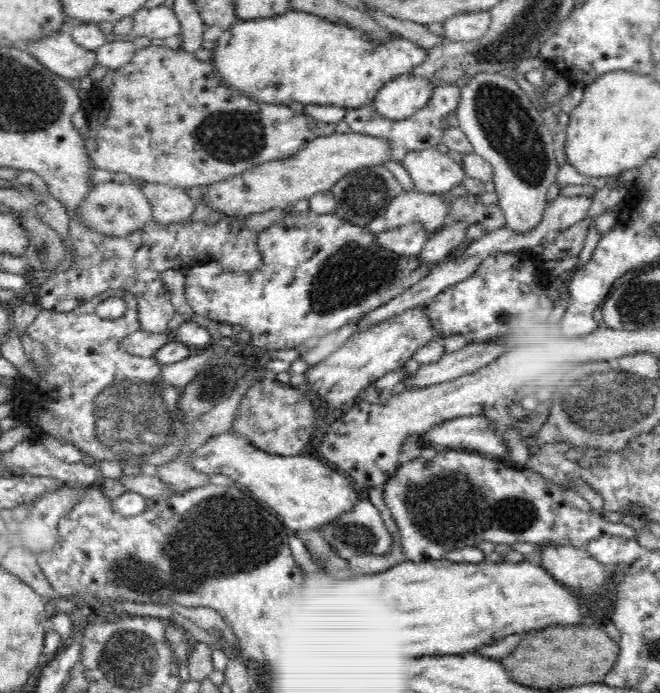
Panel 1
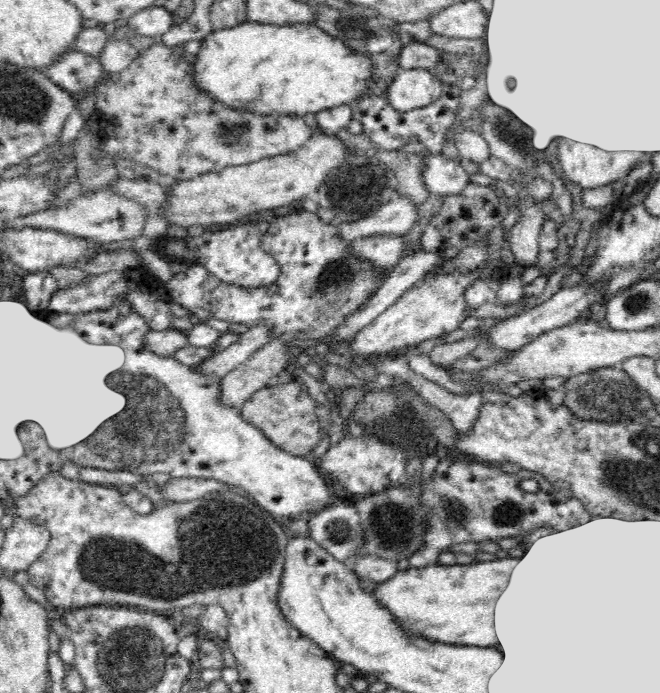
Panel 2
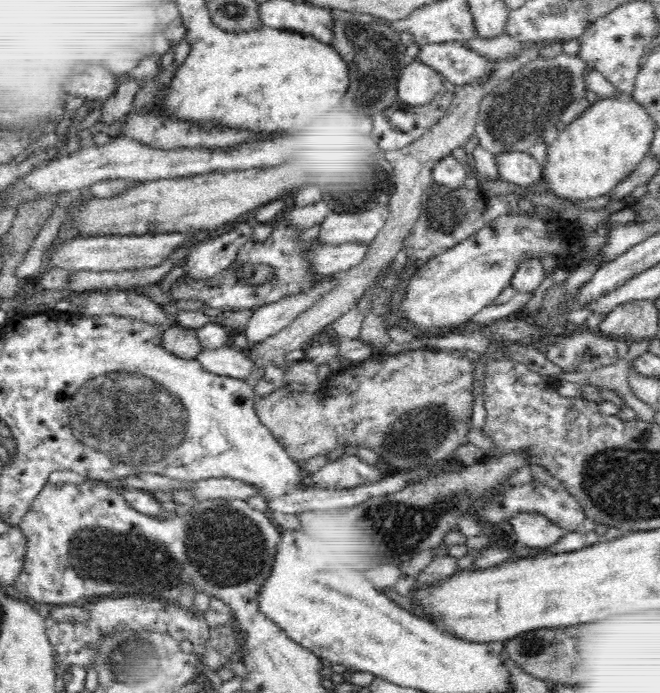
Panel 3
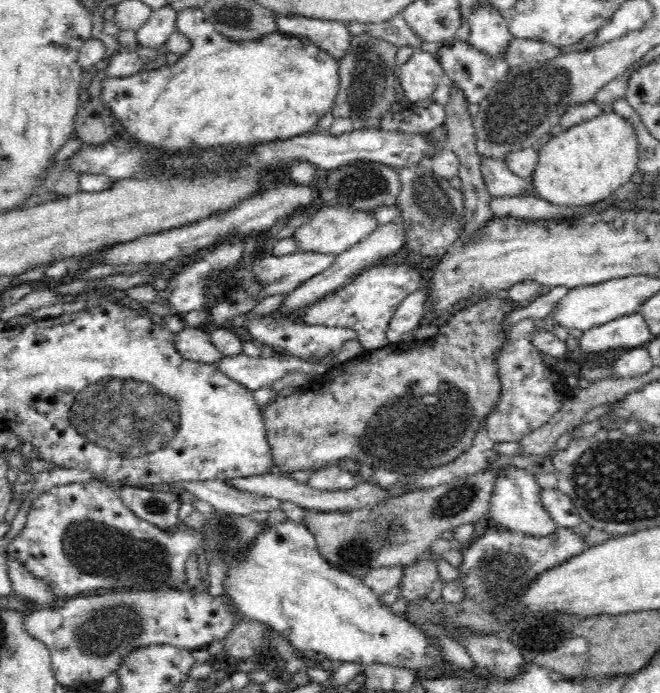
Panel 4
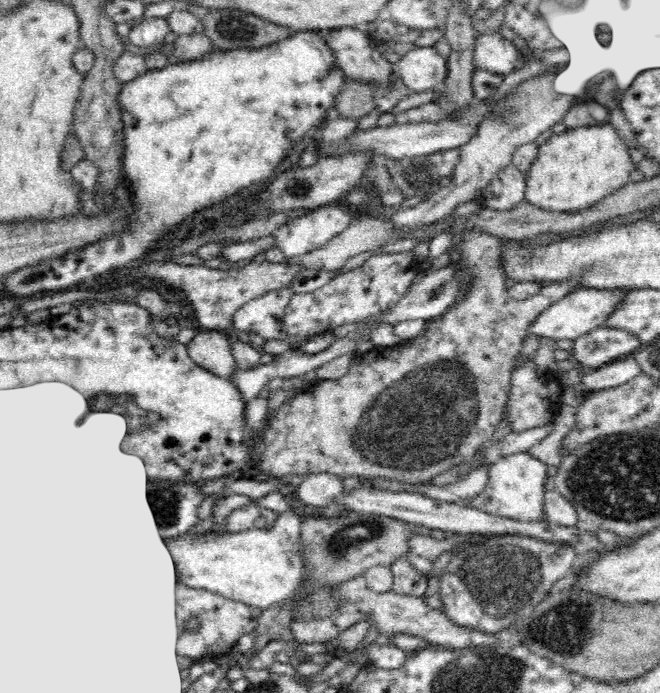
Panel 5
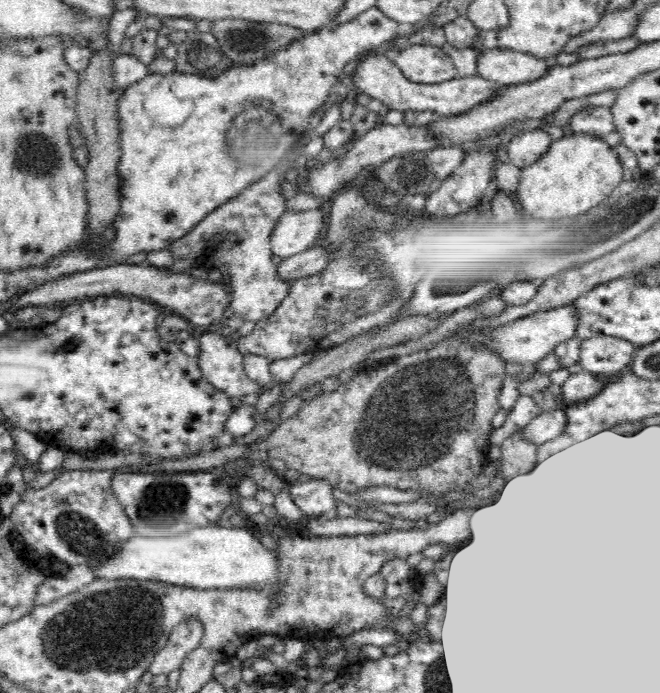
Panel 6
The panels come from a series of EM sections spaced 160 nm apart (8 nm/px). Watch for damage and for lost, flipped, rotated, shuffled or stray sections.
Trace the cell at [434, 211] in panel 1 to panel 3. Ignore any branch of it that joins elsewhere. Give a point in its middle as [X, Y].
[338, 229]

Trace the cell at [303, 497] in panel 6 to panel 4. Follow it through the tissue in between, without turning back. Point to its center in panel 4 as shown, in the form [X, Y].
[332, 478]

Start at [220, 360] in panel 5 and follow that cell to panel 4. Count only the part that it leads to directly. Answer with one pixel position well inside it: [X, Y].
[194, 344]

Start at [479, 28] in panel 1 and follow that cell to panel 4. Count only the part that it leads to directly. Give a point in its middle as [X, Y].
[436, 16]

